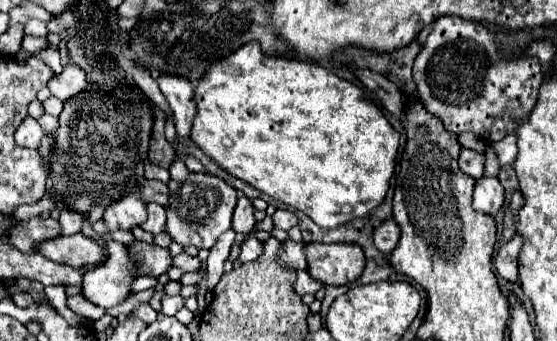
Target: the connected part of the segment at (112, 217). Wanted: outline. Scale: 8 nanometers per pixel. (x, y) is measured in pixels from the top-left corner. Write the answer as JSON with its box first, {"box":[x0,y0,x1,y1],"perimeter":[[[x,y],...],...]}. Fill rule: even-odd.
{"box":[103,193,147,231],"perimeter":[[[133,193],[133,195],[125,195],[123,199],[117,199],[115,203],[105,207],[103,213],[103,221],[107,225],[107,229],[125,229],[129,231],[135,225],[141,225],[143,219],[147,219],[147,211],[145,211],[145,203]]]}

